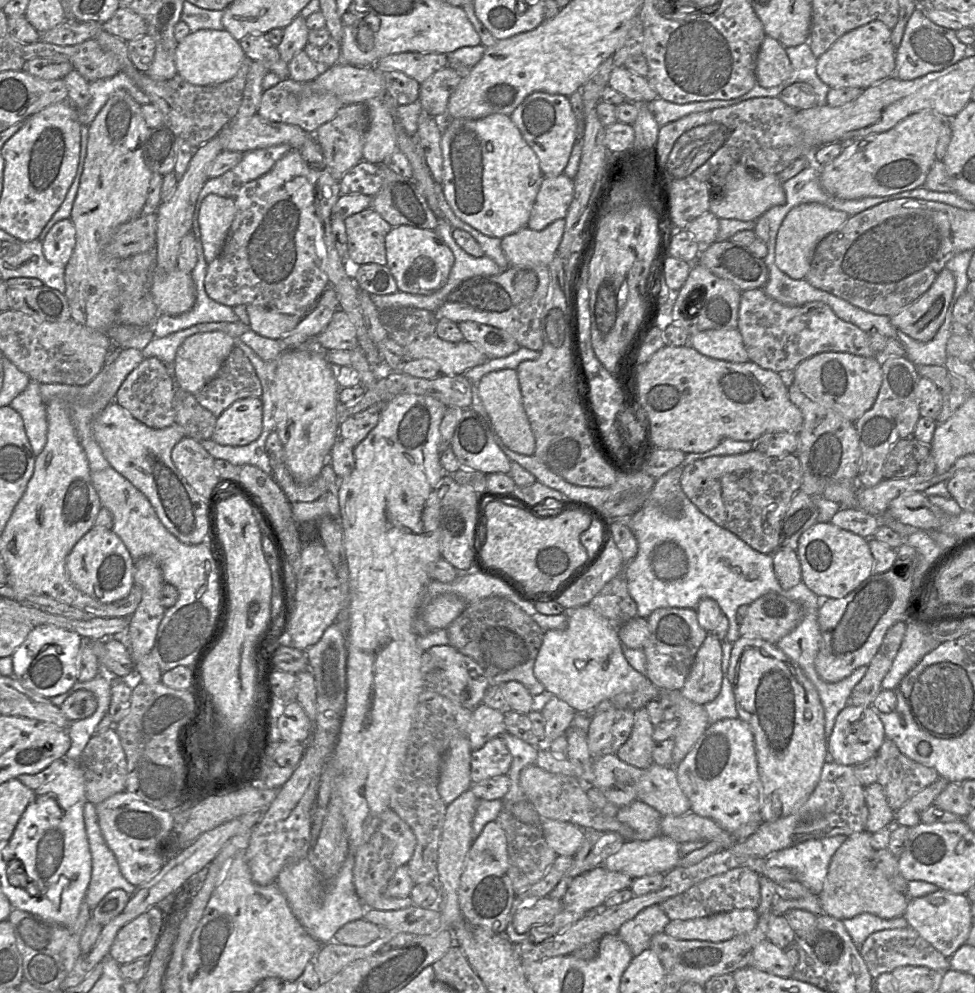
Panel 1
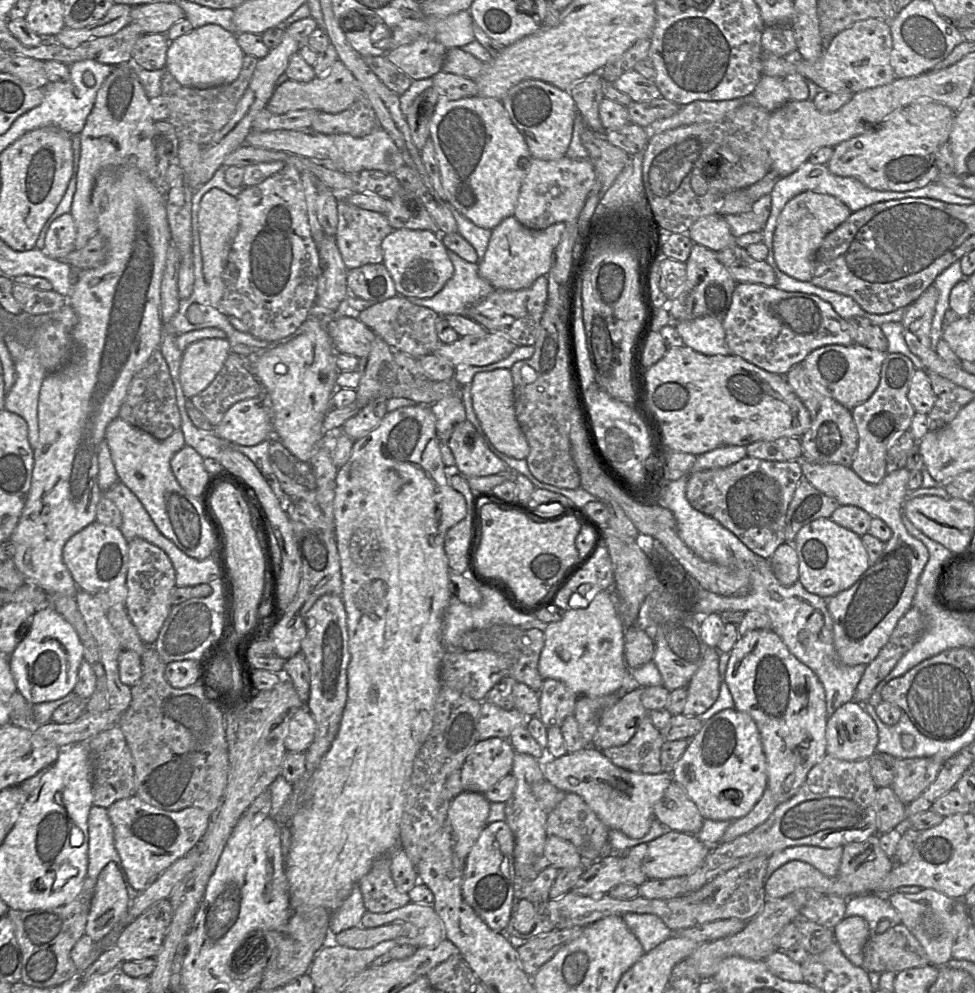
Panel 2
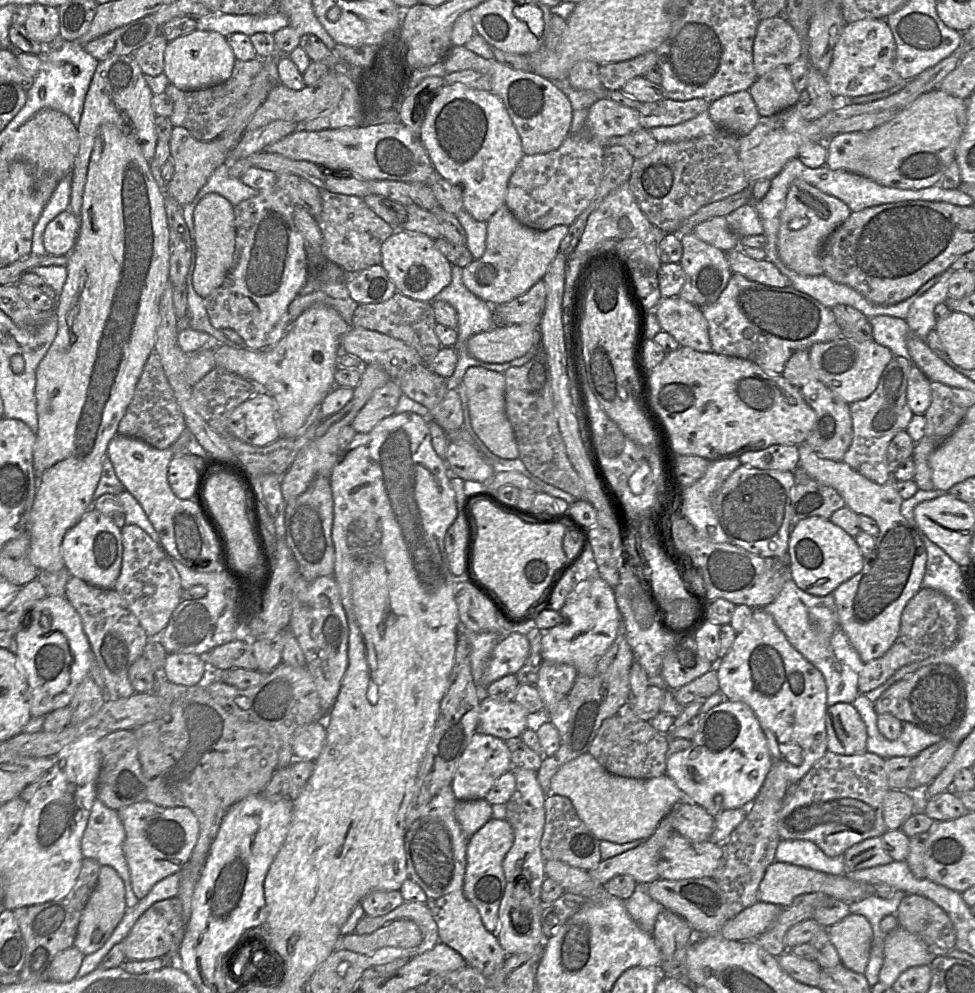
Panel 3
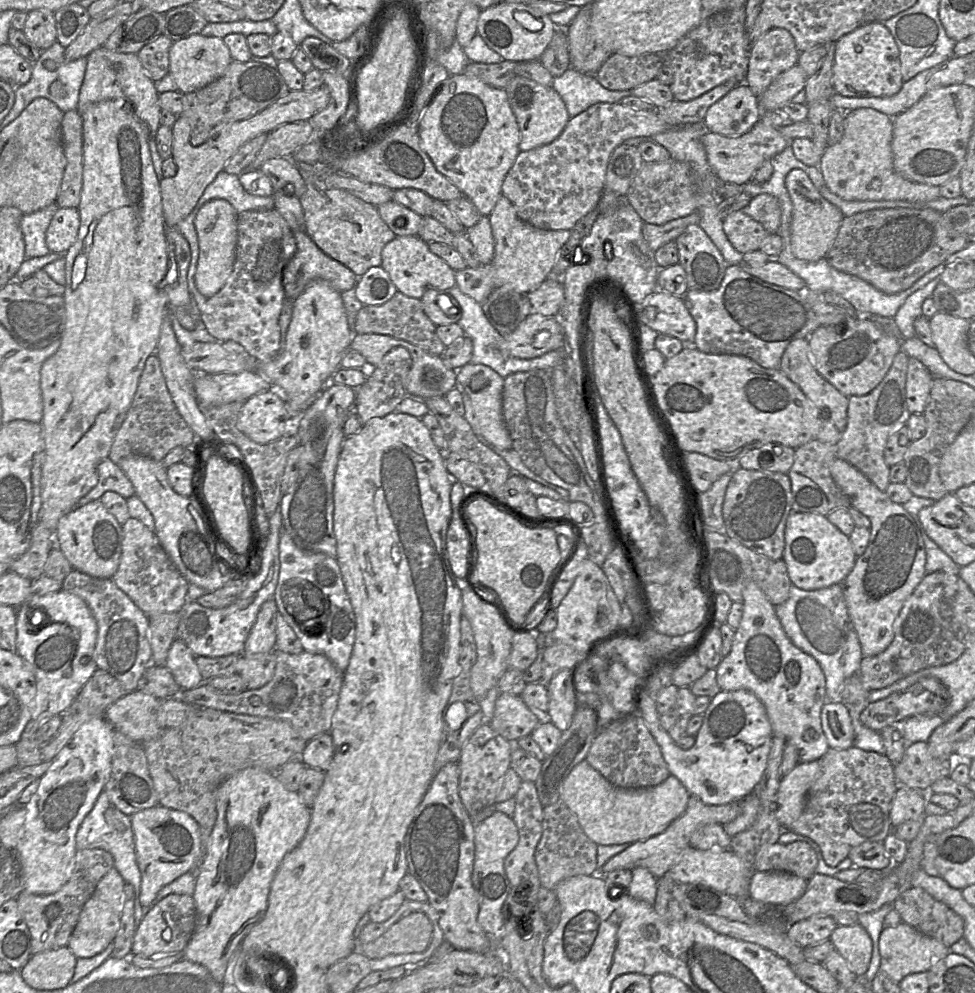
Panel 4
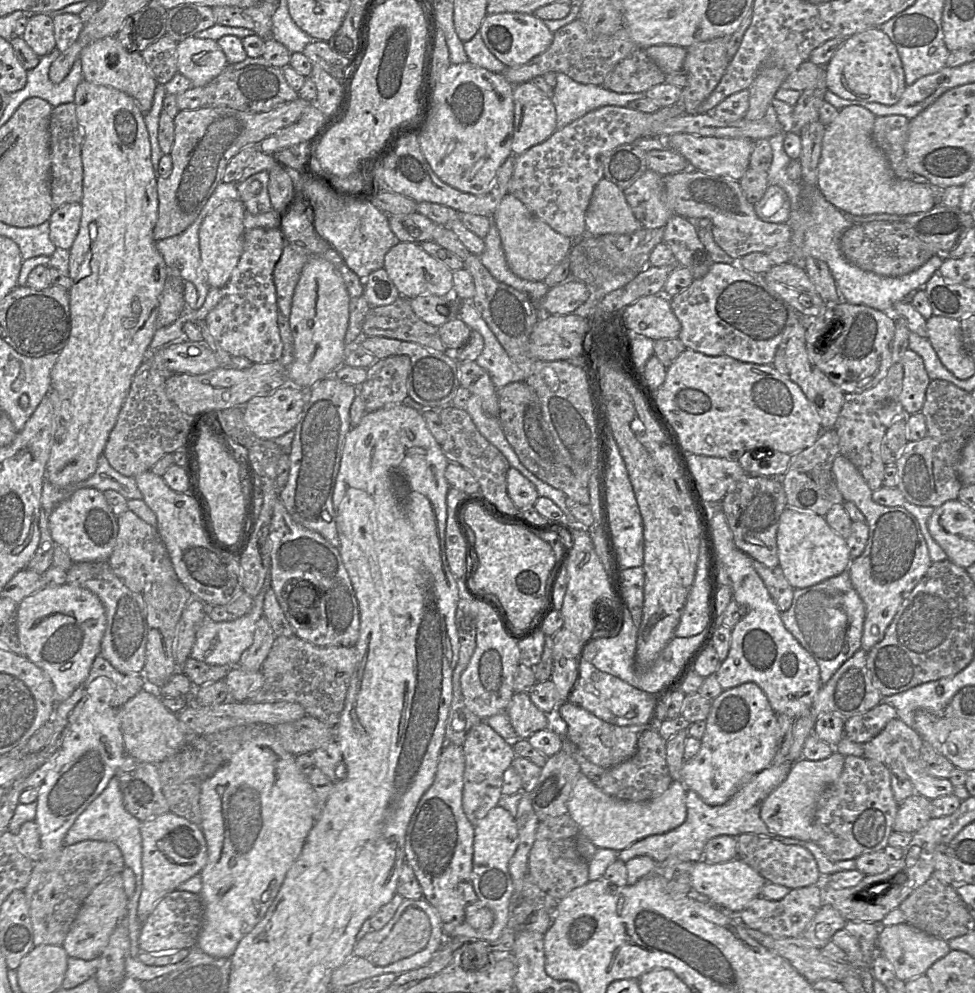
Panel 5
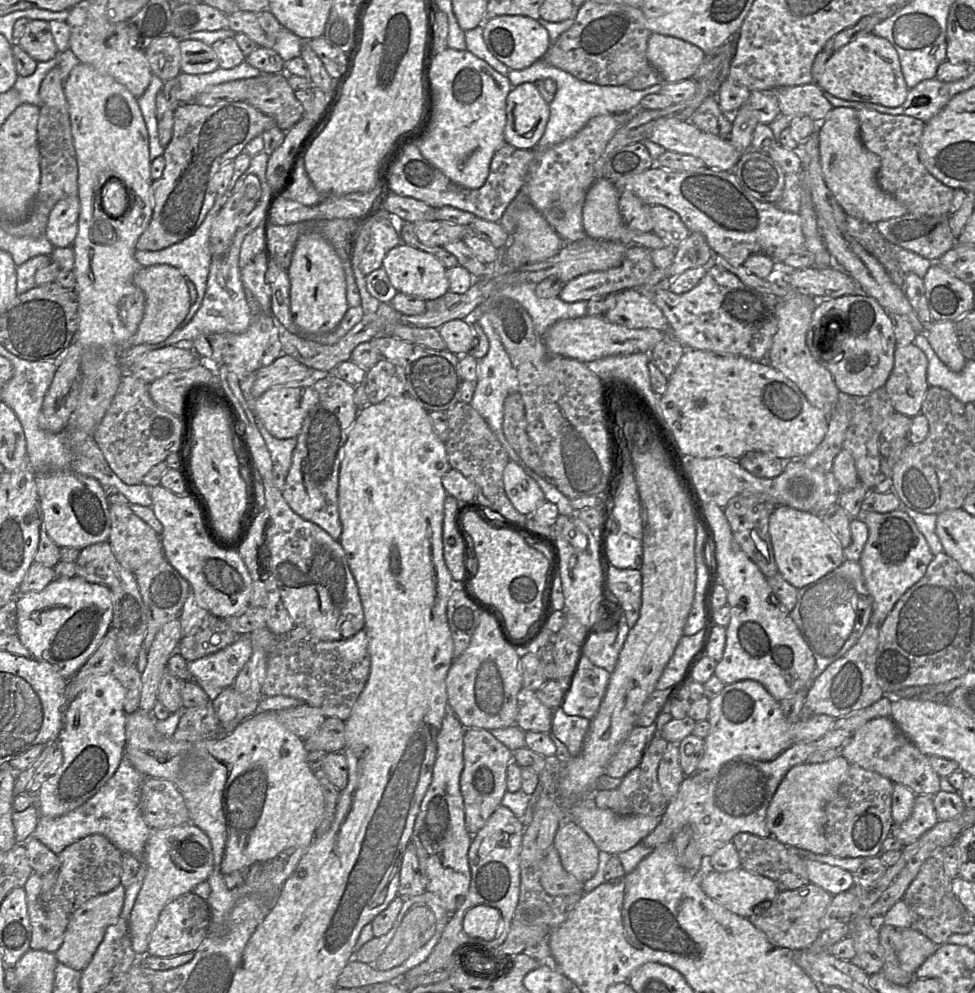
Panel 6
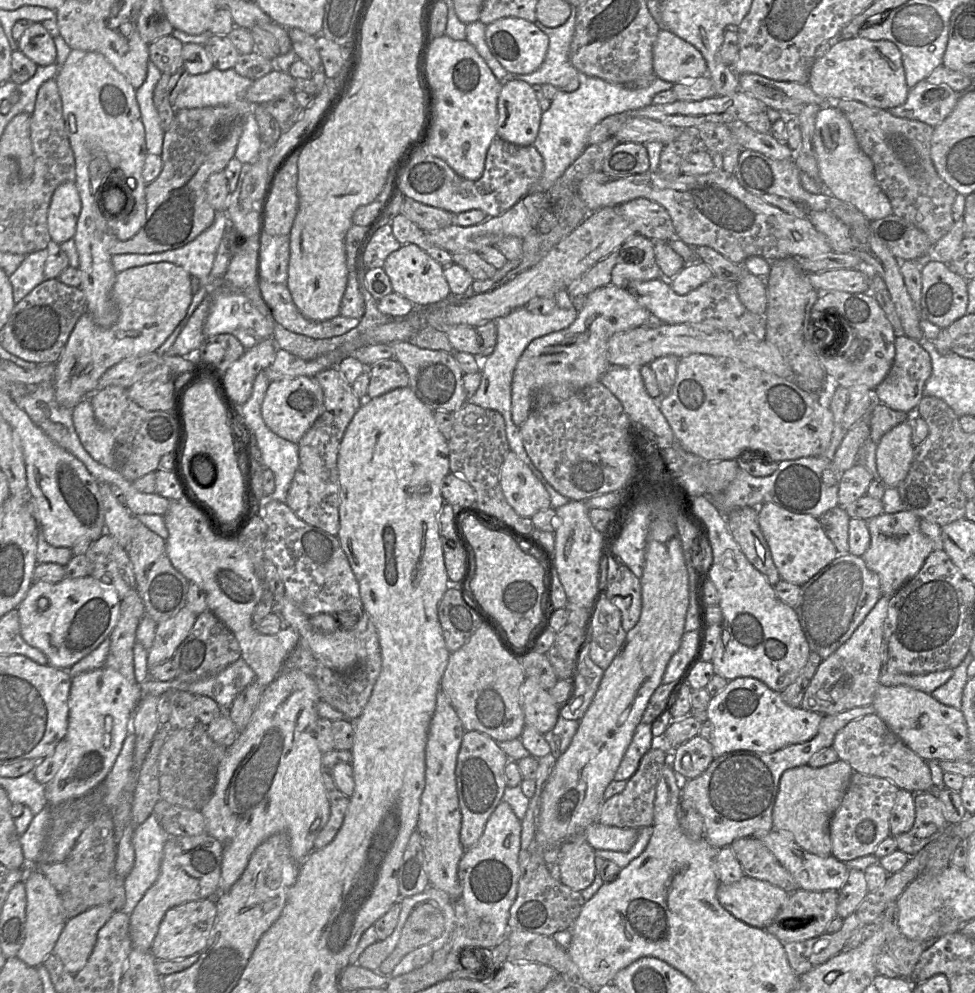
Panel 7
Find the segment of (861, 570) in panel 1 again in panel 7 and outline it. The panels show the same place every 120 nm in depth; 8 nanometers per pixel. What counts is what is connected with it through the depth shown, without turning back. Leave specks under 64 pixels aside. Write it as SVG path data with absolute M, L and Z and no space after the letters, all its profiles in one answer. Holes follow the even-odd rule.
M766 503L758 508L758 523L784 581L802 586L839 555L819 519L810 514L796 514L776 504Z

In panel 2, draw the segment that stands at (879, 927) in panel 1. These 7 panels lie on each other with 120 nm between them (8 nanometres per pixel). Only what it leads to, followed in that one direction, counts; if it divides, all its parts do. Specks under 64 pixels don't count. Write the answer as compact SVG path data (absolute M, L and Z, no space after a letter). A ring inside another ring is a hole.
M868 893L847 899L845 917L860 916L867 923L871 935L877 933L880 920L888 919L892 925L901 923L899 912L888 902L885 895Z

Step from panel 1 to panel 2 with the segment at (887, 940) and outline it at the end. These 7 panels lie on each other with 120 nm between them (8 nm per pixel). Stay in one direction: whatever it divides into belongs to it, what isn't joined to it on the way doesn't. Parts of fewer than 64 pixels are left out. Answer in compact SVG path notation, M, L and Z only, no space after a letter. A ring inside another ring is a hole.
M901 922L883 933L874 933L864 946L863 967L868 972L894 972L930 964L927 954L917 938Z

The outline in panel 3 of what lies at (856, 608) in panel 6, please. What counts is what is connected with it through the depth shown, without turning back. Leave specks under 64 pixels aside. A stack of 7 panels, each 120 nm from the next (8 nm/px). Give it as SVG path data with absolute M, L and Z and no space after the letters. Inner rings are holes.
M790 578L777 598L763 609L772 615L789 643L822 673L827 687L827 706L852 703L860 694L858 680L865 663L840 625L833 593L826 596L808 594Z

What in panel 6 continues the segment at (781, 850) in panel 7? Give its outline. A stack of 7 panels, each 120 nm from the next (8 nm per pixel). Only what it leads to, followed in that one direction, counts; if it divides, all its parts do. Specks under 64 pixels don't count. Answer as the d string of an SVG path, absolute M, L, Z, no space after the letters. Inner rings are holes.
M803 858L809 883L815 884L832 896L850 890L856 883L855 875L840 867Z

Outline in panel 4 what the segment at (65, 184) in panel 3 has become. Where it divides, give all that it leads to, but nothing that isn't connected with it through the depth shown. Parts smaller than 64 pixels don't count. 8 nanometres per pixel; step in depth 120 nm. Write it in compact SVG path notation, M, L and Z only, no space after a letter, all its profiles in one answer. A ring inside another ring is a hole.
M54 202L36 212L25 214L20 220L26 258L42 257L50 253L46 242L47 227L58 209Z

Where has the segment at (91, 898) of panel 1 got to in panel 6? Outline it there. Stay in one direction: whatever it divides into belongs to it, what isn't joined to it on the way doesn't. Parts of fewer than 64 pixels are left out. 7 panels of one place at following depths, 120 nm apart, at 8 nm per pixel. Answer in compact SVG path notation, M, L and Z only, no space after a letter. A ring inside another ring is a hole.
M124 755L114 775L94 796L62 816L40 816L32 837L59 854L81 838L101 834L122 853L129 853L138 861L144 861L144 847L152 831L144 822L141 810L141 786L145 777Z

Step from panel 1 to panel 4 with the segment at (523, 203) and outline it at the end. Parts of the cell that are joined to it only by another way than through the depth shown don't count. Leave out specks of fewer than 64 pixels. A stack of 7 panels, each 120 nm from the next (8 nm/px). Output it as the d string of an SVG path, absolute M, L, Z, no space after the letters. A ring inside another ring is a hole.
M464 73L450 75L439 87L419 122L421 149L428 155L438 172L449 179L478 209L482 216L492 212L502 195L502 184L519 152L520 129L503 88L495 88Z

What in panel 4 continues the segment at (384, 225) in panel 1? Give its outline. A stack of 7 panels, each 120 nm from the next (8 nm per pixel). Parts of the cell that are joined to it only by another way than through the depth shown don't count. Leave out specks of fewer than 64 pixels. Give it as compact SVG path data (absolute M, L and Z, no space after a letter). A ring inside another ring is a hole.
M294 162L306 185L305 193L299 198L305 217L305 231L314 243L329 257L348 267L358 278L369 268L381 266L383 247L396 235L380 217L377 206L341 189L329 188L323 178L323 170L330 169L321 164Z

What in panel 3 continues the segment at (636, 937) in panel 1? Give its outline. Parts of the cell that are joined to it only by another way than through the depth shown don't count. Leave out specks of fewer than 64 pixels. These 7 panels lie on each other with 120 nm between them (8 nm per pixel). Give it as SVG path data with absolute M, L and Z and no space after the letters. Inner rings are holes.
M637 883L633 894L625 901L626 909L641 930L652 934L658 914L664 907L651 898L648 884Z

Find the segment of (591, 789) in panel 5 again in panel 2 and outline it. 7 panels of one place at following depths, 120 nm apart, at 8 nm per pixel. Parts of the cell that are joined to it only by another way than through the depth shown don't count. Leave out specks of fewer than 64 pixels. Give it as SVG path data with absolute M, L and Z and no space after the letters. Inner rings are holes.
M587 746L559 758L542 762L544 779L566 793L579 795L609 830L619 830L637 839L648 832L654 818L654 805L672 782L670 773L635 773L614 765L602 751Z

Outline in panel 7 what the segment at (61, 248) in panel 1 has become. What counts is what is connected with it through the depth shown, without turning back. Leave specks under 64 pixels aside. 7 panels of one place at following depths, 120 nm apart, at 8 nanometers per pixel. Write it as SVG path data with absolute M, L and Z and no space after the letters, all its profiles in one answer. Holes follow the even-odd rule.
M65 182L55 189L47 216L48 231L53 242L62 244L73 239L81 206L75 182Z

